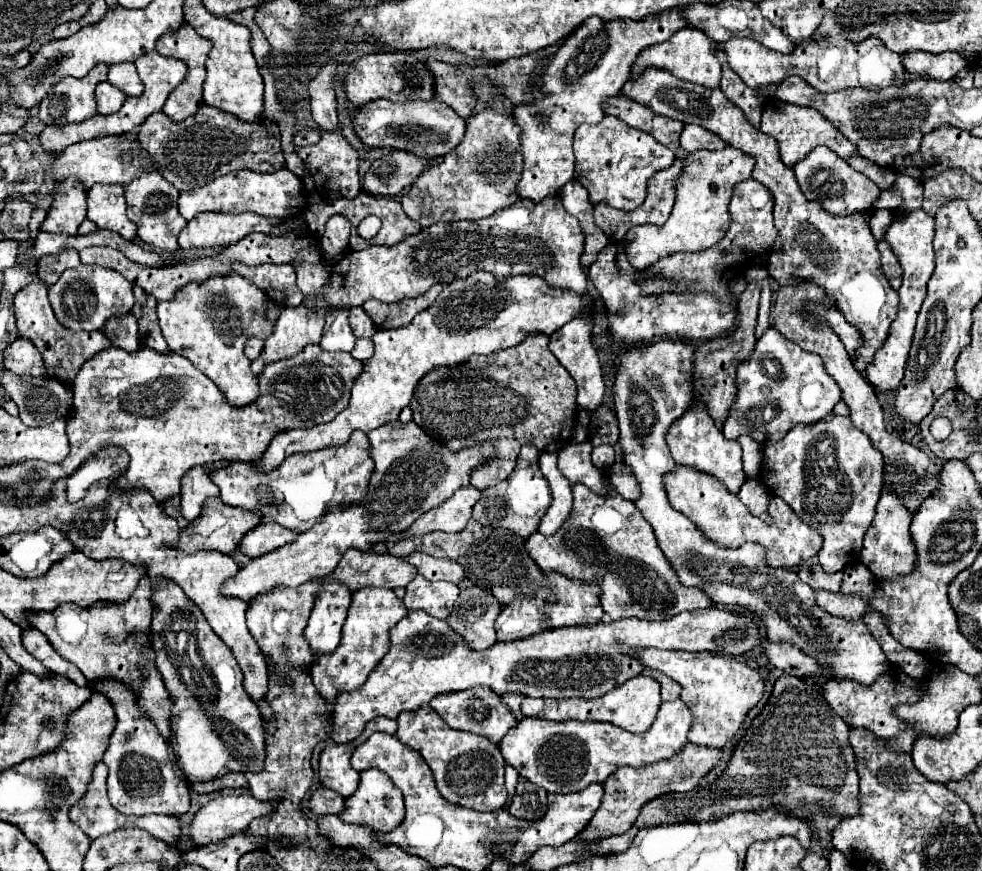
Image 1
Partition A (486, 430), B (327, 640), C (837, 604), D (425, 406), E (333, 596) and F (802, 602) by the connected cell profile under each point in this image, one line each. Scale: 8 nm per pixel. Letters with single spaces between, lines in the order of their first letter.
A D
B E
C
F

